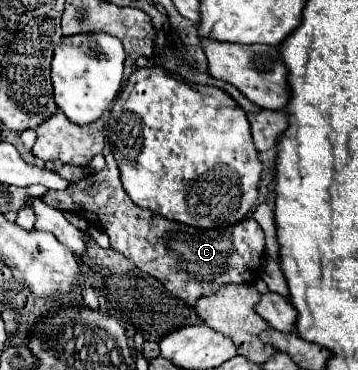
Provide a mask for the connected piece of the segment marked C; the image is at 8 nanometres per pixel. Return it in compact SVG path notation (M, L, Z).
M111 154L101 172L93 172L83 180L69 184L63 192L49 190L41 198L61 212L75 212L85 220L89 218L97 230L105 230L113 250L127 256L139 270L157 278L171 294L191 306L195 306L201 296L215 294L223 284L253 284L259 276L263 228L253 218L245 218L225 228L199 230L153 214L151 210L143 210L135 206L123 190L119 168Z

